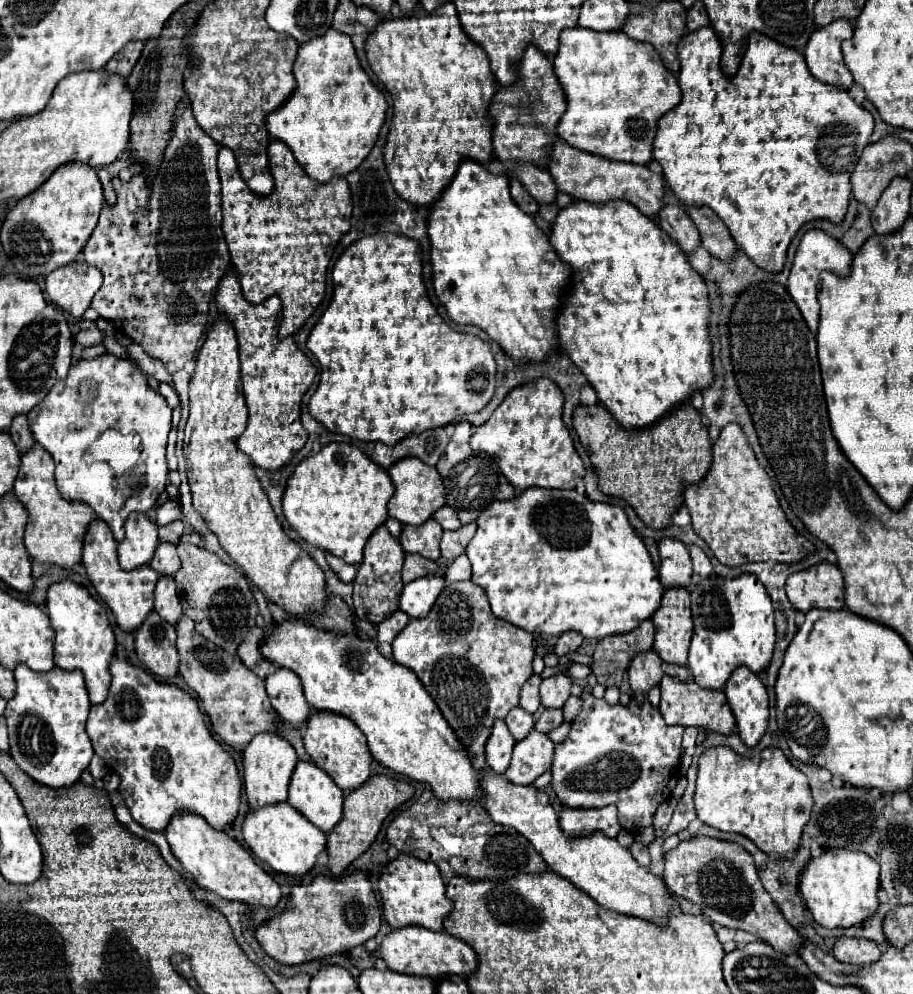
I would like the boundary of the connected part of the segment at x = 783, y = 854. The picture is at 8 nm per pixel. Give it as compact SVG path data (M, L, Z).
M718 746L700 756L694 804L704 824L738 832L768 856L786 860L798 852L802 828L810 818L812 794L808 778L786 760L782 750L766 748L756 760L740 760L730 748Z

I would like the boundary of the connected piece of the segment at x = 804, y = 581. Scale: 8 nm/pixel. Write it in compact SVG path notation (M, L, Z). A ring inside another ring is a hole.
M818 564L804 572L790 574L786 594L794 610L810 612L812 608L844 608L844 580L834 564Z

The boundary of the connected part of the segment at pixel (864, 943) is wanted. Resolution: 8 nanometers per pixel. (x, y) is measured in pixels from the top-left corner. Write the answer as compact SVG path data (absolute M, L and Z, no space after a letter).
M844 936L836 940L832 954L840 962L858 964L858 966L874 964L882 956L882 952L880 952L880 948L878 948L876 942L864 940L864 938L844 938Z

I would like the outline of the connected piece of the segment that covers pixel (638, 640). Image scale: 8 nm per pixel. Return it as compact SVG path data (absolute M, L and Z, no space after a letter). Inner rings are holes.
M644 620L636 630L620 636L606 636L594 652L592 672L602 686L620 686L632 658L640 652L650 652L654 644L654 624Z

